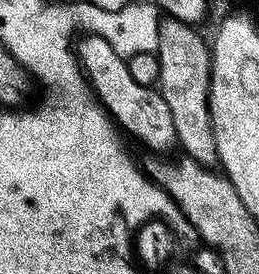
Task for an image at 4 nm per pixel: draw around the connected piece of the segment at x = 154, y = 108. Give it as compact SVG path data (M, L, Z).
M90 33L84 35L84 39L77 43L77 58L99 104L128 136L131 134L133 138L144 143L151 153L170 152L167 150L171 146L174 148L177 140L173 129L173 116L169 113L169 105L165 105L165 97L161 97L155 87L137 85L137 81L133 81L129 74L126 58L119 55L117 49L113 49L113 45L105 41L105 37Z

